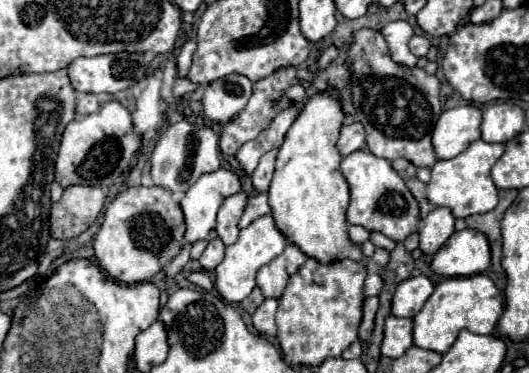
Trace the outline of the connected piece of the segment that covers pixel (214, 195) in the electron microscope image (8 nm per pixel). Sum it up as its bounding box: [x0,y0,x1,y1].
[181,168,241,242]

